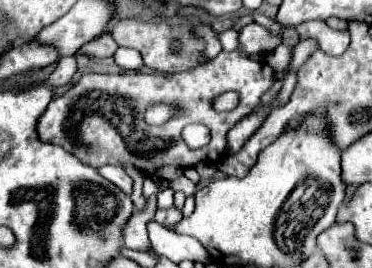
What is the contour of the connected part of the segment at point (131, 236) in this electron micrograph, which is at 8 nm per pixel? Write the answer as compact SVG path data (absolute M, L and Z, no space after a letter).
M151 195L147 199L147 205L141 211L135 211L125 227L123 227L123 245L127 249L137 249L137 251L147 251L149 239L147 239L147 223L153 219L157 209L157 195Z

